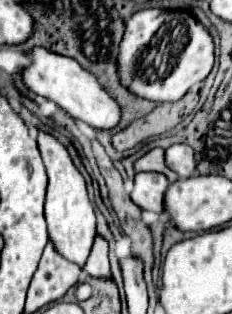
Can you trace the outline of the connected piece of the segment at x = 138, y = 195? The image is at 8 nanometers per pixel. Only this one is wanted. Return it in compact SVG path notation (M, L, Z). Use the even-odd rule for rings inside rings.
M138 172L130 198L140 208L162 214L162 194L166 192L168 184L170 182L162 172Z

